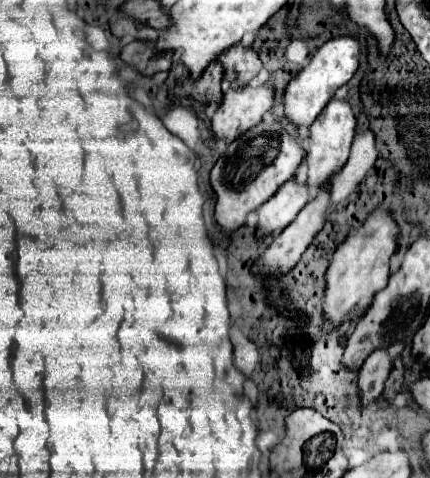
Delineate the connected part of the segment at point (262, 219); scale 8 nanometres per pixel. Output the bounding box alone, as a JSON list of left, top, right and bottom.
[257,177,313,237]

